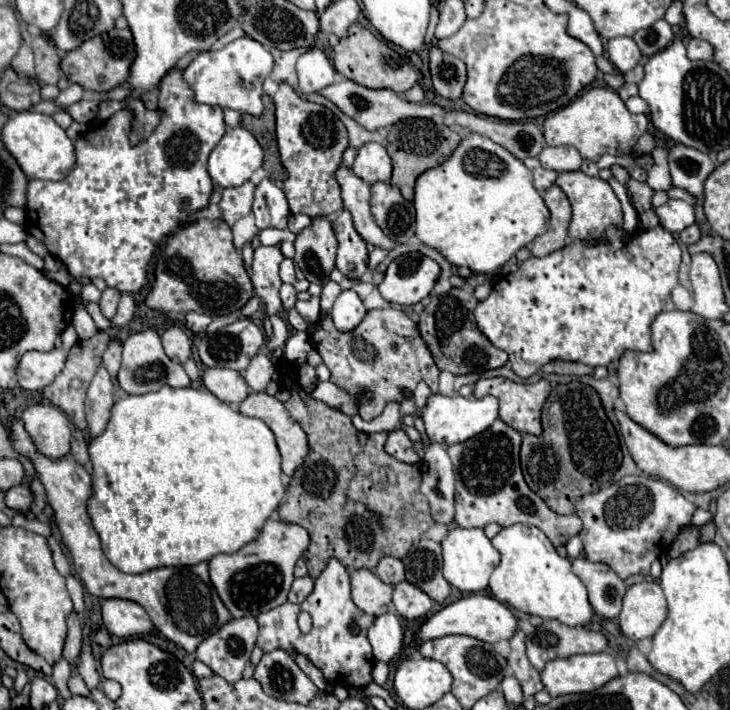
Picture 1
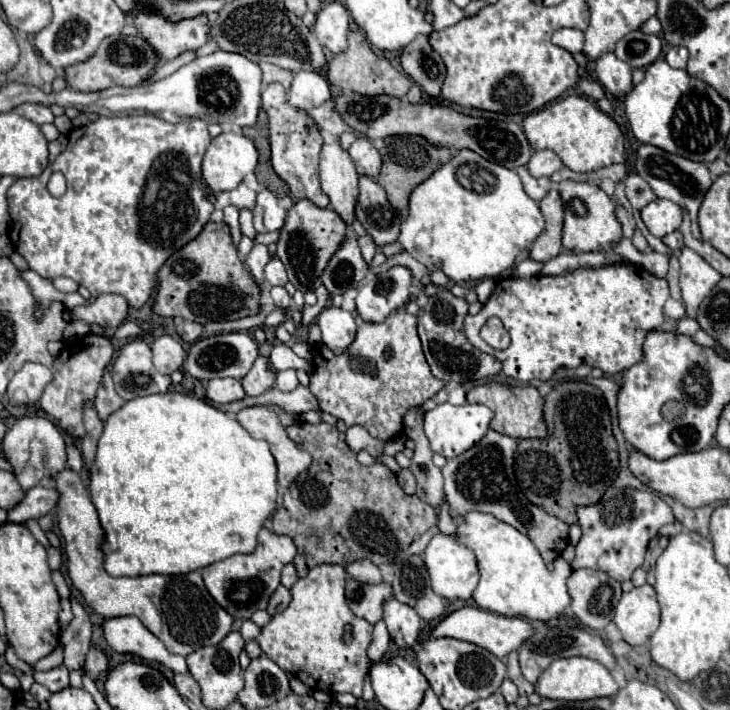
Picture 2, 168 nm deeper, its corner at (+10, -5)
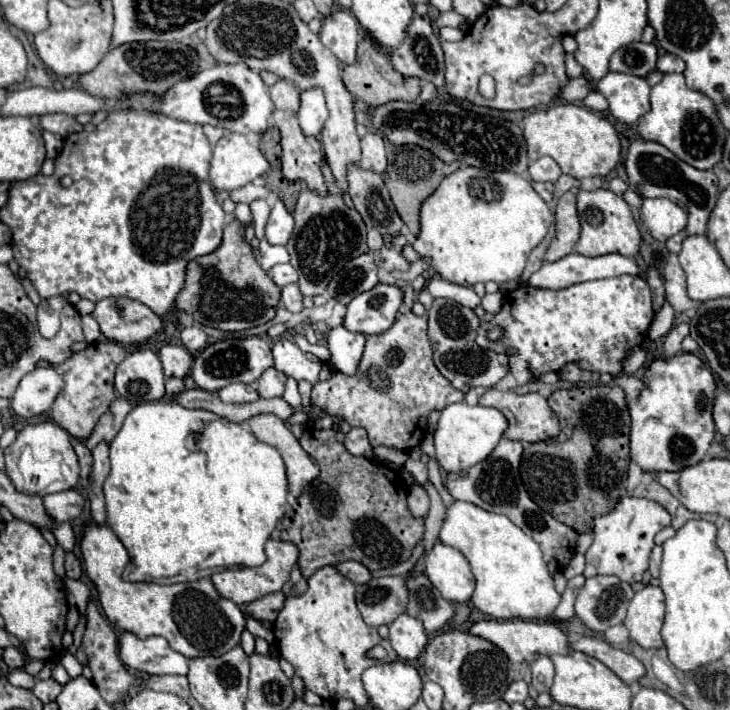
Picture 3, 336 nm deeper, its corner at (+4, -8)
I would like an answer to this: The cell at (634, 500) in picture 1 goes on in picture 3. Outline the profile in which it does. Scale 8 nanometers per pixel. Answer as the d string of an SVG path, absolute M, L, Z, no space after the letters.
M635 496L619 498L613 512L595 518L595 526L593 526L595 540L591 548L585 552L587 566L583 576L591 578L597 574L613 574L627 584L641 582L641 576L649 566L651 550L655 546L653 538L659 530L667 526L671 526L671 514L661 504L647 498L635 498Z

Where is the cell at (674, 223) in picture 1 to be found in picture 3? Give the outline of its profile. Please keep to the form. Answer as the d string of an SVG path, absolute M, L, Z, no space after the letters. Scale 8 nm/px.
M645 198L643 224L655 240L667 240L687 226L687 212L667 198Z

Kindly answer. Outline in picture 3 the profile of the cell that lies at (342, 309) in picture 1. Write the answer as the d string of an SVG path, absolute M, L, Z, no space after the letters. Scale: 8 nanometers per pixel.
M345 326L331 328L327 334L329 352L331 352L331 364L343 372L343 374L355 374L357 364L363 354L367 336L359 332L351 332Z

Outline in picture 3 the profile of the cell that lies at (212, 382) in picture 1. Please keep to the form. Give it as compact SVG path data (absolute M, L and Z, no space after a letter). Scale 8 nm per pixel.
M239 382L221 388L217 394L219 394L219 398L223 402L237 402L237 404L241 404L241 402L255 402L255 400L259 400L259 394L257 394L257 390L251 384L239 384Z

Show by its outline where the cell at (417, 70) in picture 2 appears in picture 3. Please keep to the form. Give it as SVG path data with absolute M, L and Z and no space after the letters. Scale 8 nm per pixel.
M415 16L407 28L407 38L399 48L391 52L391 62L403 76L431 82L437 88L445 86L443 50L427 18Z

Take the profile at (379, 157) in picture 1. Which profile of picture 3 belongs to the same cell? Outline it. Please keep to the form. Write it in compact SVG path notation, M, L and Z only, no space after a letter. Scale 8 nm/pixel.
M369 132L361 138L361 152L363 152L363 158L361 158L361 168L365 170L371 170L371 172L385 172L387 168L387 154L385 154L385 144L383 144L383 138L381 134L375 134L375 132Z

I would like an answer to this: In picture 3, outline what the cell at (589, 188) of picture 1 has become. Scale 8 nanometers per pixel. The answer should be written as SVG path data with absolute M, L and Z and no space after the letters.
M599 188L595 192L581 190L577 194L577 212L581 220L581 236L577 240L575 250L583 256L603 256L603 254L623 254L623 256L635 256L639 252L641 234L639 228L631 216L631 210L627 202L613 194L611 190Z

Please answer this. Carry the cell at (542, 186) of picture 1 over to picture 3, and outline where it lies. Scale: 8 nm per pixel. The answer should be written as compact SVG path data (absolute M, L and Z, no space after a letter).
M531 182L533 190L545 200L545 202L551 202L553 200L553 184L551 182Z

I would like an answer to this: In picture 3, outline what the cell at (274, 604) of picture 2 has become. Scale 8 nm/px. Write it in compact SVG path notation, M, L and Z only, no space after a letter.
M275 592L275 594L267 594L263 596L263 600L257 600L255 604L247 606L247 612L255 618L255 620L269 620L275 622L277 614L281 612L285 604L285 594L283 592Z

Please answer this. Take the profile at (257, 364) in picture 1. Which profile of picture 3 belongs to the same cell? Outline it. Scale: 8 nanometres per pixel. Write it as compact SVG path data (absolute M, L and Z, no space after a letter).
M267 368L261 378L257 380L255 388L259 392L261 398L275 398L275 396L281 396L283 394L283 388L285 388L285 380L287 376L275 368Z

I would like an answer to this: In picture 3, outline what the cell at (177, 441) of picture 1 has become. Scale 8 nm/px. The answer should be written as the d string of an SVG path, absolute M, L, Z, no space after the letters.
M159 400L159 402L145 402L135 406L125 422L121 432L113 438L109 444L110 472L103 484L105 492L106 524L117 534L117 538L123 542L125 550L129 552L129 564L125 566L123 578L131 582L155 582L155 584L177 584L185 580L199 580L209 578L215 572L223 572L227 568L235 566L259 566L265 560L265 542L271 536L273 528L277 526L279 518L285 514L287 508L287 478L285 478L285 464L279 452L259 442L243 424L229 422L209 410L195 410L185 408L175 400Z

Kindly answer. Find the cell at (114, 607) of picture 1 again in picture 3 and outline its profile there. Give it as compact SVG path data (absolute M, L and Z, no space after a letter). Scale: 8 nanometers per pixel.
M123 632L119 636L119 656L121 660L141 672L147 674L155 674L155 676L163 676L163 674L187 674L187 658L179 652L175 652L169 642L161 636L149 636L149 638L139 638L133 632Z

